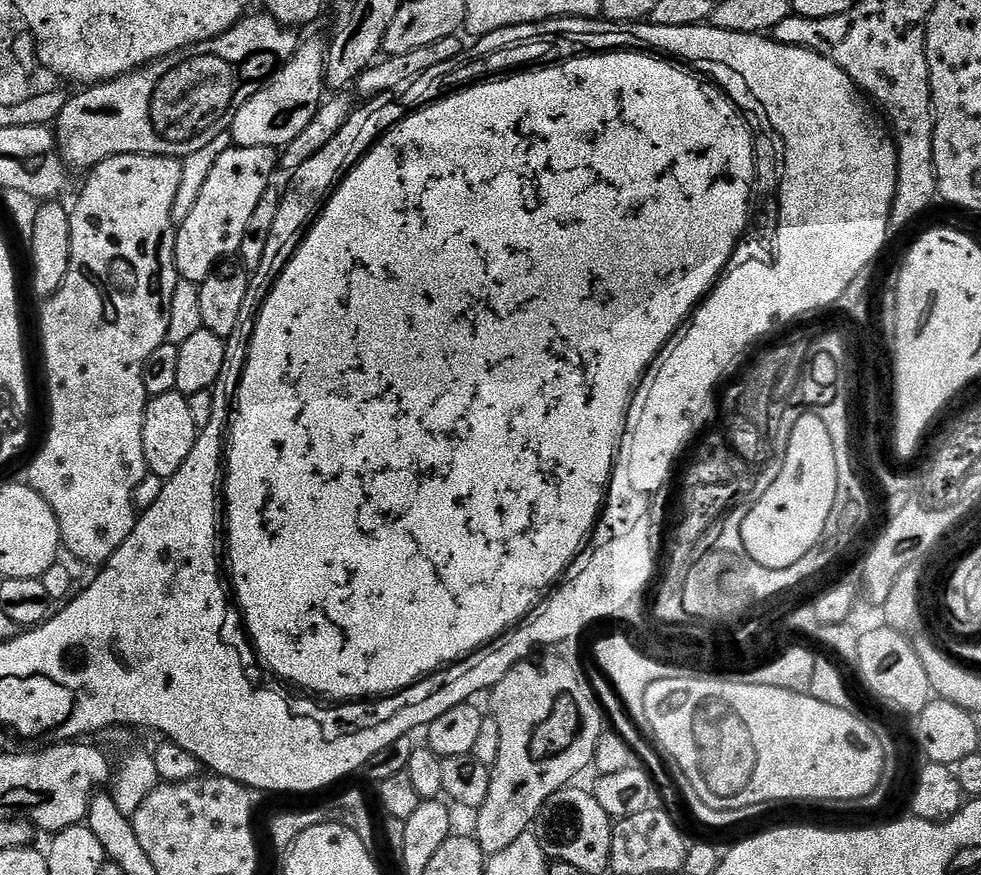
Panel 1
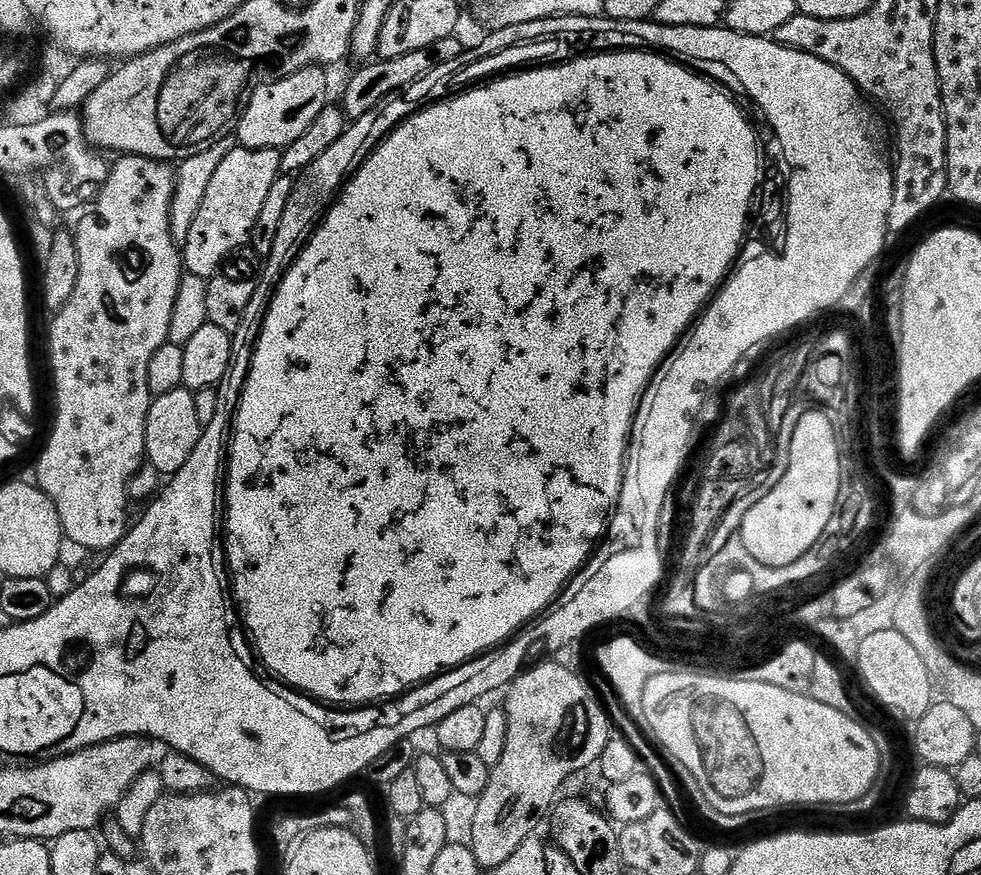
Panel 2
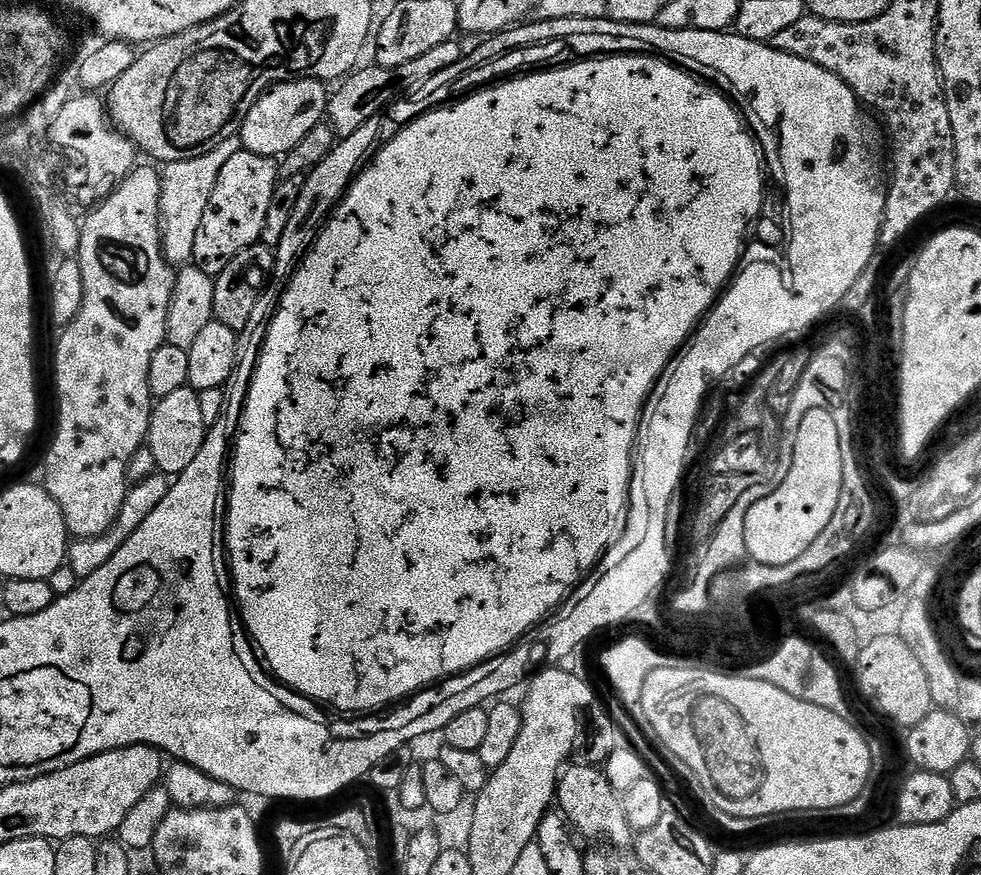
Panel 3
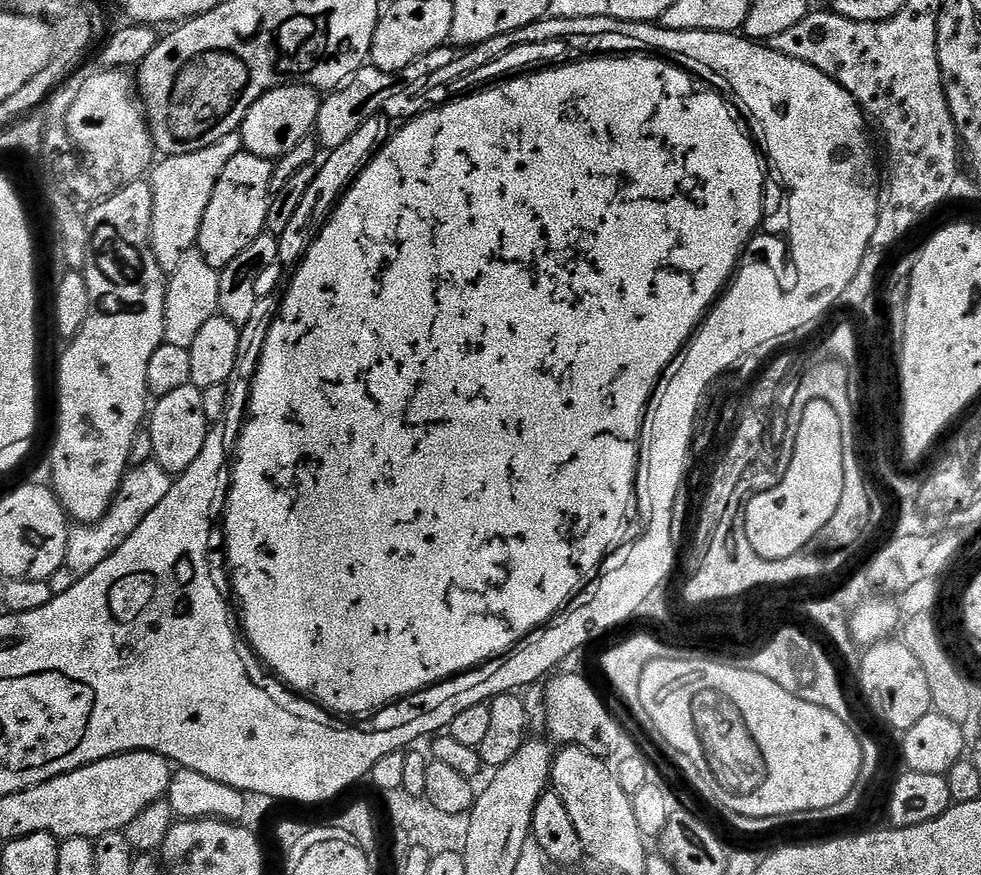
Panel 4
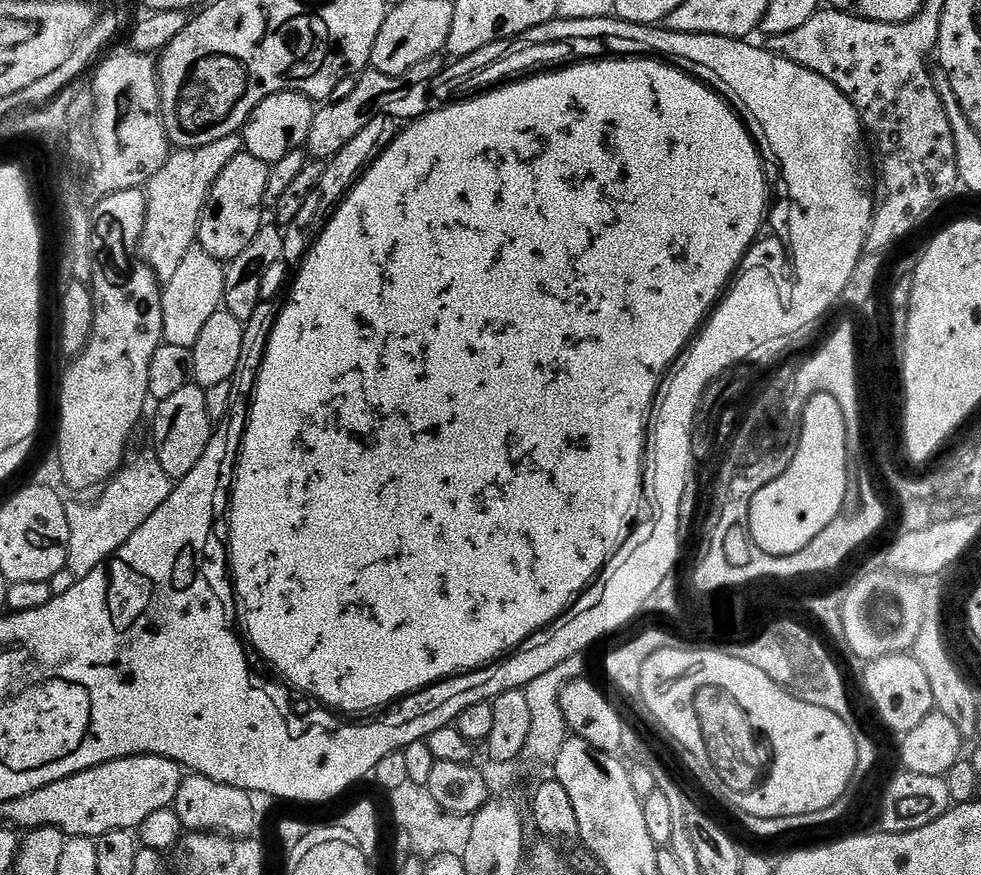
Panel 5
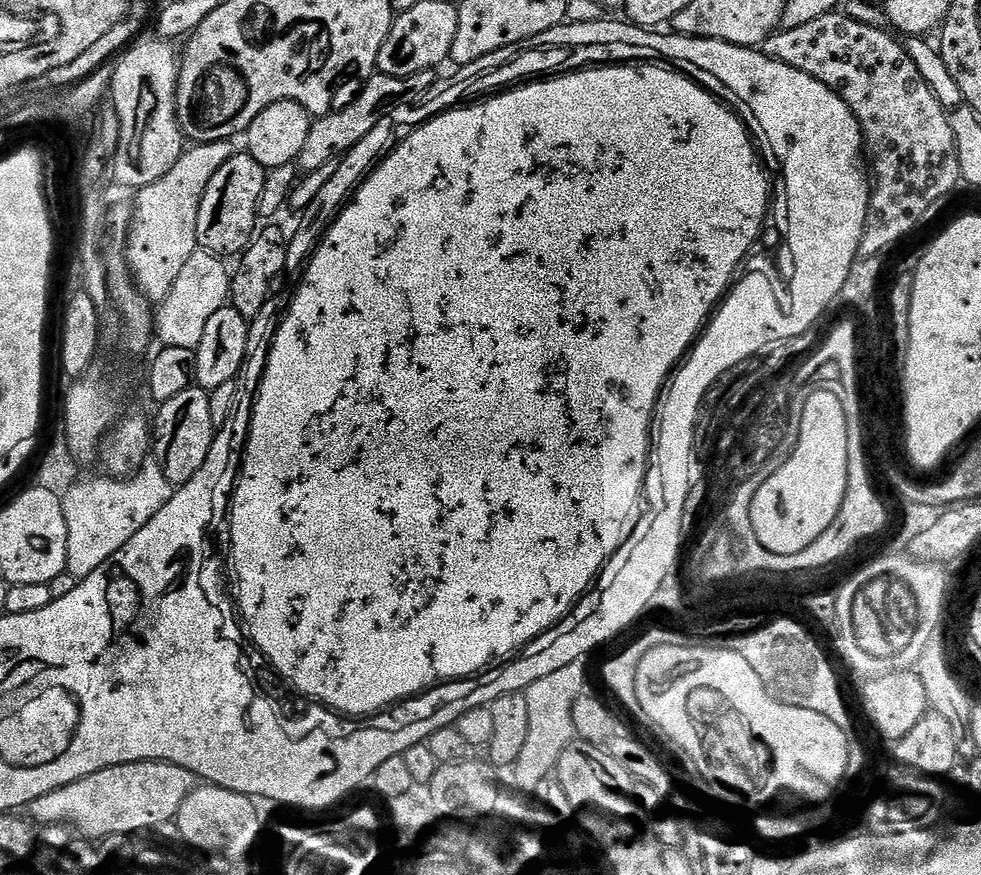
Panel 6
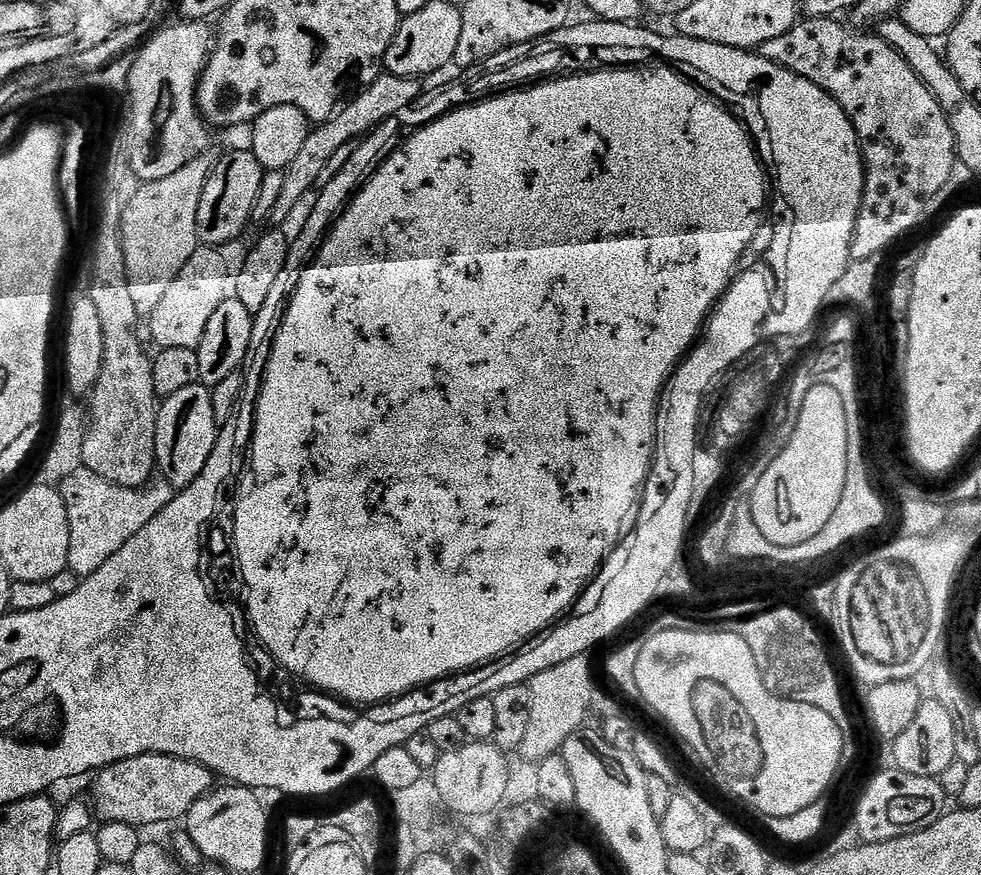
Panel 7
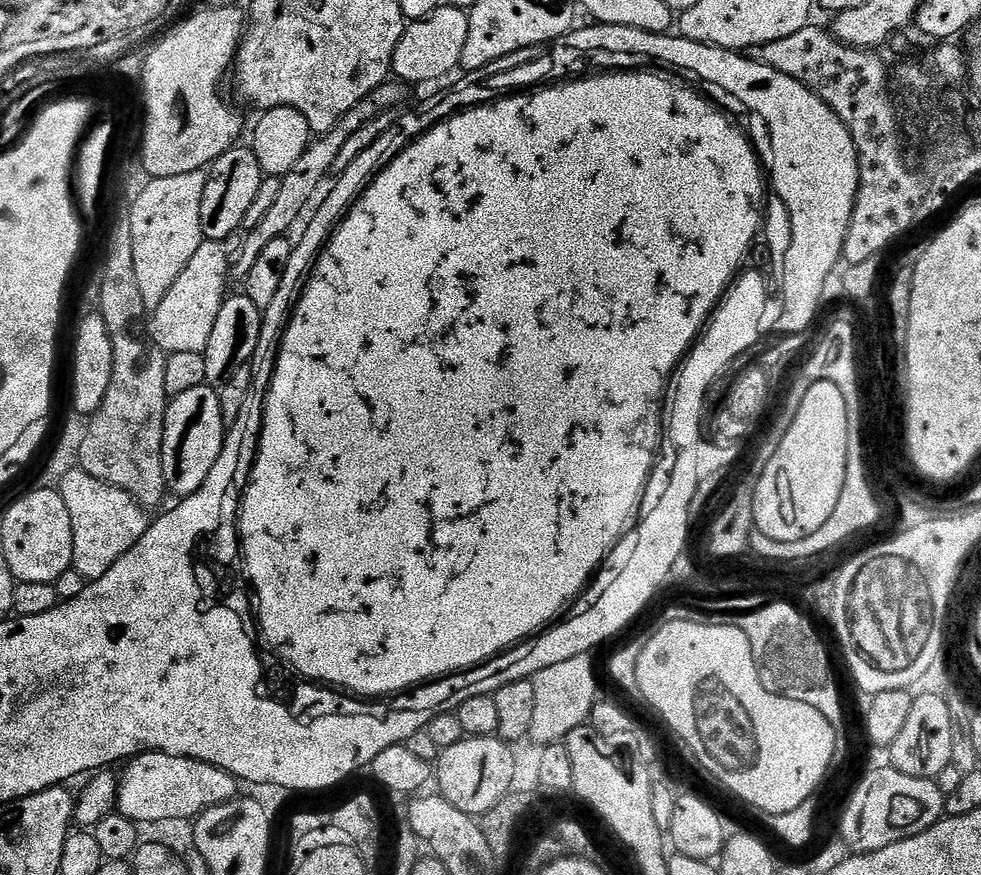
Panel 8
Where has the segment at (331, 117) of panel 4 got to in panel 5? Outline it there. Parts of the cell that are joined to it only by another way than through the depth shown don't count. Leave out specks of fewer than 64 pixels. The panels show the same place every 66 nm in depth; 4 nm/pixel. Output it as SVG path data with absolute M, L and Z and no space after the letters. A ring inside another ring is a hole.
M443 55L426 58L426 62L418 62L418 66L410 66L406 74L391 76L375 70L365 70L359 73L356 85L339 98L325 103L316 108L316 117L310 126L306 152L313 161L328 162L332 157L339 154L344 146L349 145L367 124L374 118L379 117L391 104L403 105L411 101L419 93L420 89L431 84L434 78L438 78L445 70L446 60ZM360 80L360 81L359 81ZM412 96L412 97L411 97ZM341 99L341 100L340 100ZM409 99L409 100L408 100ZM404 100L404 101L403 101Z

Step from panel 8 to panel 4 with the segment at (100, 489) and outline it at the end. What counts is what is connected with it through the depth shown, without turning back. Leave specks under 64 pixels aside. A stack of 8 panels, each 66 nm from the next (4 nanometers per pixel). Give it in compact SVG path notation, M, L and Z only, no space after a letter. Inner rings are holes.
M155 458L147 459L141 464L133 463L124 473L116 497L112 499L112 505L102 518L98 518L98 522L73 523L69 527L64 562L67 568L74 570L77 578L90 574L94 566L106 562L106 558L110 558L110 554L114 554L114 550L118 550L118 546L122 546L122 542L126 542L126 538L130 538L130 534L134 534L134 530L142 526L146 514L150 514L150 510L154 510L154 506L158 506L158 502L162 502L166 494L170 494L174 477L166 470L162 470L162 466L158 466Z

